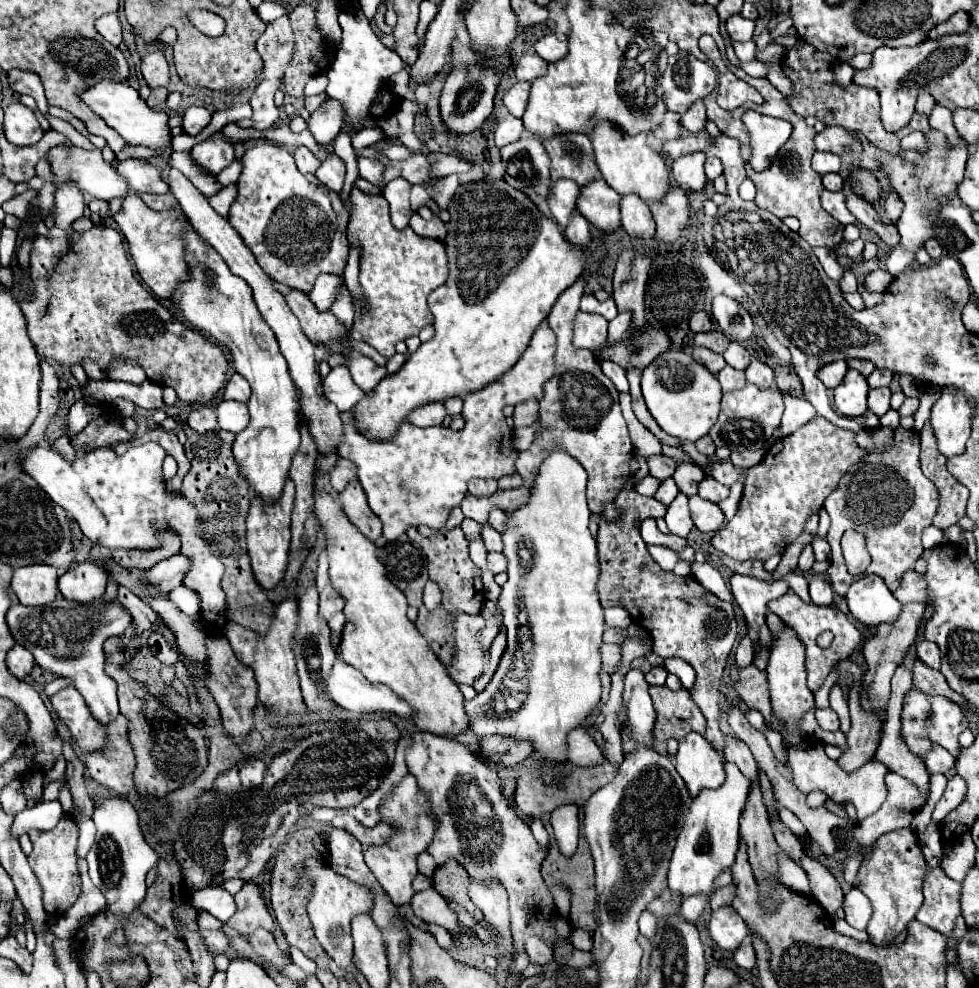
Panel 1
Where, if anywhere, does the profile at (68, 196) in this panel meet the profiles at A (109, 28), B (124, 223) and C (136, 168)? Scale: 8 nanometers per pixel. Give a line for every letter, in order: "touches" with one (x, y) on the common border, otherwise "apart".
A: apart
B: apart
C: apart

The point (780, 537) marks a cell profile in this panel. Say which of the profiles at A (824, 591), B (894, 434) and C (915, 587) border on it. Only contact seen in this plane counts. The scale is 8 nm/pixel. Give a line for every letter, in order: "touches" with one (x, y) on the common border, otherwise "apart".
A: apart
B: touches (840, 480)
C: apart

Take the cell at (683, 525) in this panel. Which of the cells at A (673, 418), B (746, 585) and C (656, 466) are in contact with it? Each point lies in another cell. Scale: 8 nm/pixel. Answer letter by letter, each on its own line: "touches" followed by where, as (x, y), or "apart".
A: apart
B: apart
C: apart

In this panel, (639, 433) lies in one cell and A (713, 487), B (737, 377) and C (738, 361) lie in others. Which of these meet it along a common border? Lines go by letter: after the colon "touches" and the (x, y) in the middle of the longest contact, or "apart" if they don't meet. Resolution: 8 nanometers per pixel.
A: apart
B: apart
C: apart

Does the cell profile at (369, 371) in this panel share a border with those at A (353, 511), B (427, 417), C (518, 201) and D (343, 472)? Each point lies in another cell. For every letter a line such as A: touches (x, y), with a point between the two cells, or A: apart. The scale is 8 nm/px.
A: apart
B: apart
C: touches (379, 381)
D: apart

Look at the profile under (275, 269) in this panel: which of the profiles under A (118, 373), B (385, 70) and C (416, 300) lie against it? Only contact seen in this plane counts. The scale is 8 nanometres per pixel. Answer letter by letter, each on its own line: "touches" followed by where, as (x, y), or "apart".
A: apart
B: touches (341, 201)
C: touches (346, 229)

